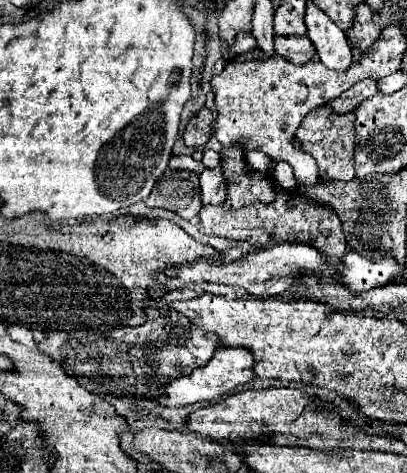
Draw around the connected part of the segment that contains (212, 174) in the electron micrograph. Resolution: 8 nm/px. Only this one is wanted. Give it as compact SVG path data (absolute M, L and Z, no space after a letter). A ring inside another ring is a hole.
M220 165L216 169L204 169L200 173L200 187L202 187L202 201L204 203L220 203L226 199L228 179L224 177L224 169Z

